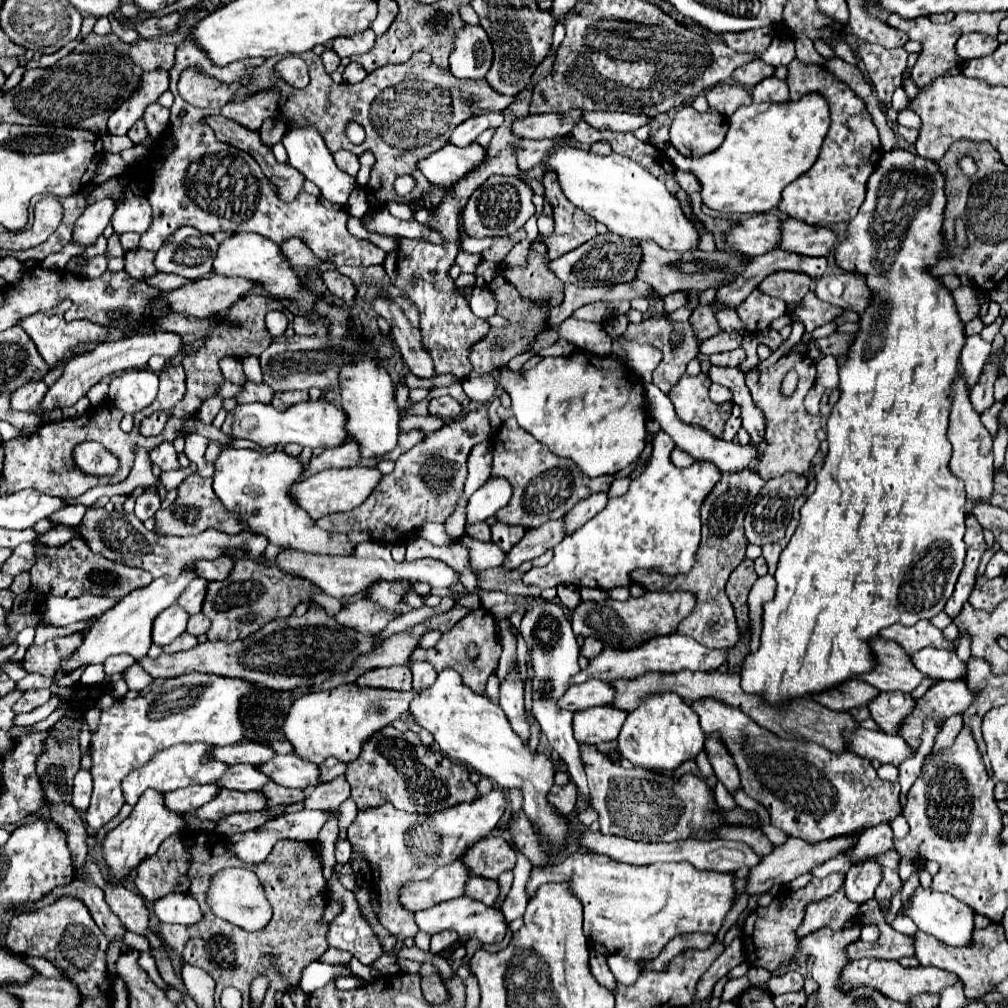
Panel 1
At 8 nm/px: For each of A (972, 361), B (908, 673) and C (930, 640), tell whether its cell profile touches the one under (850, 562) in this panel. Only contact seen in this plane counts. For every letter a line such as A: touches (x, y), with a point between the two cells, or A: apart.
A: touches (962, 349)
B: touches (874, 654)
C: touches (903, 624)

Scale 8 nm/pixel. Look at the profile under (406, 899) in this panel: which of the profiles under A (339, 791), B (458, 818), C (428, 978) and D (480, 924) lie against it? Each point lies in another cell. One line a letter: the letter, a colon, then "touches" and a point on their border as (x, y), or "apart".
A: apart
B: touches (420, 880)
C: apart
D: touches (438, 903)

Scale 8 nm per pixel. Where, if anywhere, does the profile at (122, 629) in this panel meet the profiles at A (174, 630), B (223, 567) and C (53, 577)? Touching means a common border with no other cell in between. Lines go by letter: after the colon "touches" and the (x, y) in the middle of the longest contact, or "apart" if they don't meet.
A: touches (154, 621)
B: touches (195, 569)
C: touches (134, 589)

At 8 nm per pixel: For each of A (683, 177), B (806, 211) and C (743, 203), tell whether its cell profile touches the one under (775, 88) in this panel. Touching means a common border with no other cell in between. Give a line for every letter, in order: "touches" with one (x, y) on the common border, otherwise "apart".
A: apart
B: touches (788, 89)
C: touches (771, 101)

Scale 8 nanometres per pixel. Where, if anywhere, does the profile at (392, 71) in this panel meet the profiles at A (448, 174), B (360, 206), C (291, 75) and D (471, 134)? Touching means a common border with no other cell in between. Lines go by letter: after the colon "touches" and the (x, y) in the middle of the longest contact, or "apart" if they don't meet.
A: touches (426, 157)
B: touches (367, 204)
C: touches (307, 73)
D: touches (462, 122)

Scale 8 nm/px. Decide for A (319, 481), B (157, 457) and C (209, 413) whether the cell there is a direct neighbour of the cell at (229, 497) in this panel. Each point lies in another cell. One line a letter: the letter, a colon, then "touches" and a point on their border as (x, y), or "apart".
A: touches (298, 503)
B: apart
C: apart

